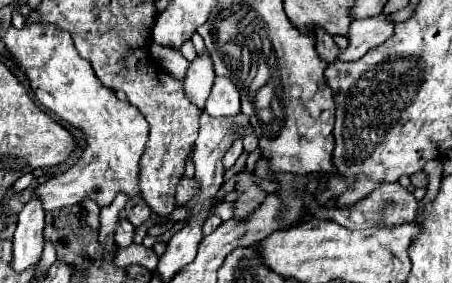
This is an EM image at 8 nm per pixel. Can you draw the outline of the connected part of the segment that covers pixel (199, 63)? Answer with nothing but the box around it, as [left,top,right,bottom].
[184,52,215,108]

